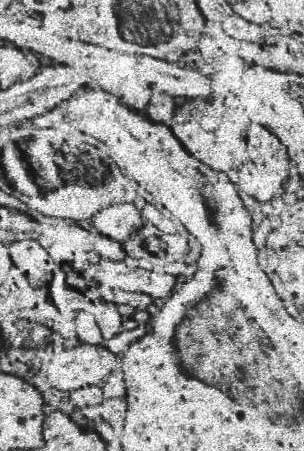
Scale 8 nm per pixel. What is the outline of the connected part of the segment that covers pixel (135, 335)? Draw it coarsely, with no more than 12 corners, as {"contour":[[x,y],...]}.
{"contour":[[136,326],[128,332],[122,330],[110,340],[106,348],[122,356],[132,342],[140,340],[146,326]]}

